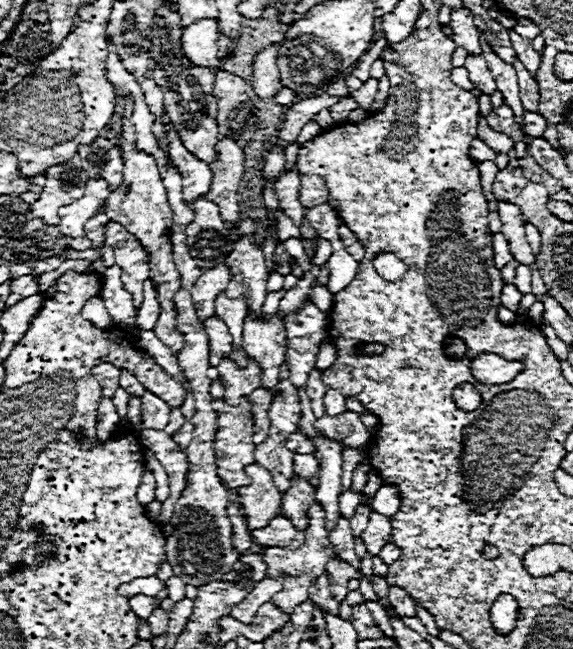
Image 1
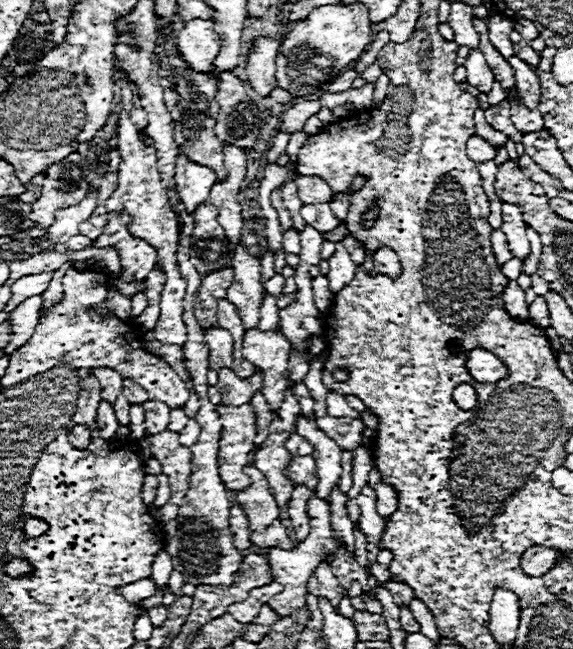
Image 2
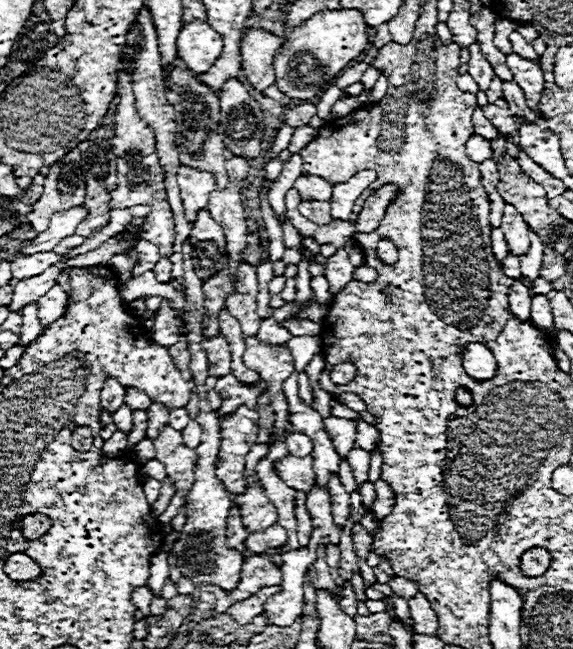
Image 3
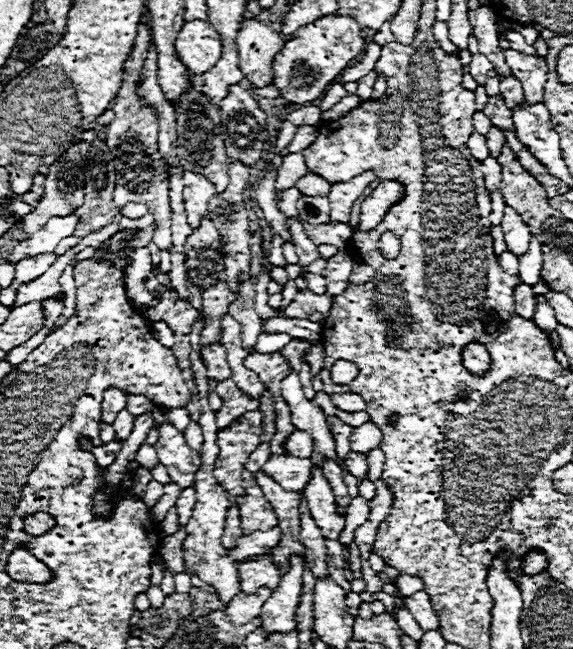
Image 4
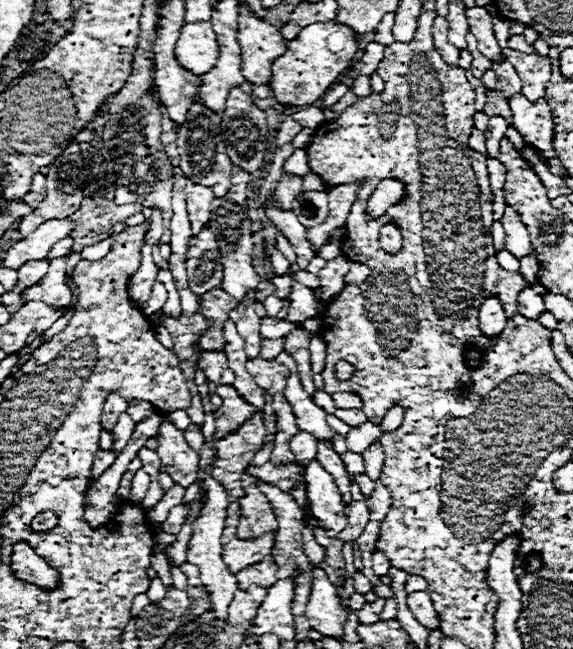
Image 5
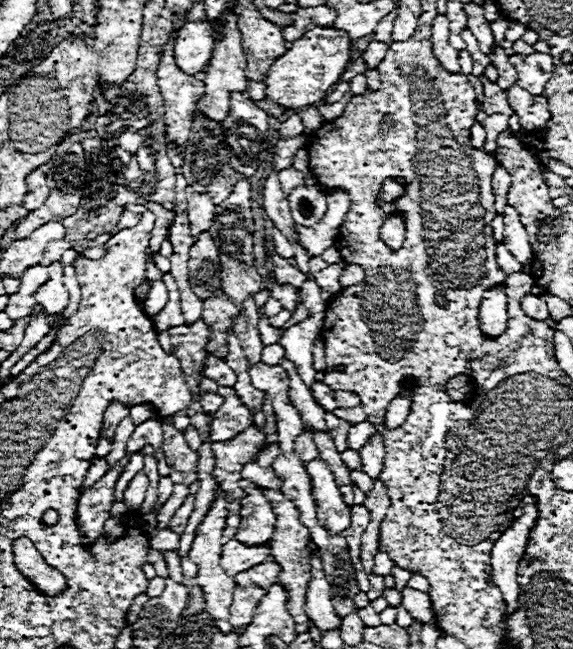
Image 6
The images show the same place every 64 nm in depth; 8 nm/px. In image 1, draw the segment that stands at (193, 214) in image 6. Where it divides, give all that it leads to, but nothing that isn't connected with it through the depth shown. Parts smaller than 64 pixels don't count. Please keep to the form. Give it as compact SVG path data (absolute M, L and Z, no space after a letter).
M172 122L166 124L166 134L168 134L170 154L174 158L174 164L178 166L180 174L184 176L184 180L182 180L184 200L188 200L188 204L192 204L196 200L196 196L204 196L210 190L212 172L206 162L202 162L200 158L196 158L192 152L188 152L184 148Z

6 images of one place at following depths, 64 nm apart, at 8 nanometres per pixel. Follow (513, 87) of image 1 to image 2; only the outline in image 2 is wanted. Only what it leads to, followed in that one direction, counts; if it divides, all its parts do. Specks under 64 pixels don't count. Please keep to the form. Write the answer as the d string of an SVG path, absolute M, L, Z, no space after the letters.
M474 18L474 24L476 24L476 32L480 32L480 52L484 52L486 60L488 60L488 66L492 68L492 72L494 72L494 76L496 76L496 82L500 82L500 86L502 86L504 90L516 88L514 70L512 70L512 66L500 56L500 52L496 52L496 48L490 44L490 40L488 40L488 30L486 30L484 20L476 20L476 18Z

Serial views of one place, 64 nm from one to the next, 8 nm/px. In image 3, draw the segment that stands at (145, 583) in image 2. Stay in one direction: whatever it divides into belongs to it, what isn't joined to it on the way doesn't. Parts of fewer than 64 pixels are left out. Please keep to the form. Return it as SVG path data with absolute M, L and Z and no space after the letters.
M148 586L134 588L134 590L132 590L132 602L134 602L134 606L136 606L144 616L148 616L148 612L150 612L152 597L153 592Z

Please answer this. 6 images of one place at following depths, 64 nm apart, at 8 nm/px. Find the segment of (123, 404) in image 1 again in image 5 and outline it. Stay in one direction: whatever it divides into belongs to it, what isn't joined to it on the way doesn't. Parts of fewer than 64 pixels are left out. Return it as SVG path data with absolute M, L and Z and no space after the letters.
M124 412L122 416L118 416L118 422L116 422L116 426L114 426L114 430L112 430L112 434L114 434L114 450L116 450L116 454L120 454L120 450L126 446L126 442L130 440L130 436L132 436L132 432L134 432L134 420Z

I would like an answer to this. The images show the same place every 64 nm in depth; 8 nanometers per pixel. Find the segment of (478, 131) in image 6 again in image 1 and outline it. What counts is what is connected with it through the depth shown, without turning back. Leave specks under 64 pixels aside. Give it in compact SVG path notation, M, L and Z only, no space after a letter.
M474 140L472 142L472 146L470 146L470 156L476 160L476 162L484 162L484 160L494 160L496 158L496 154L486 146L486 144L482 144L482 140Z

